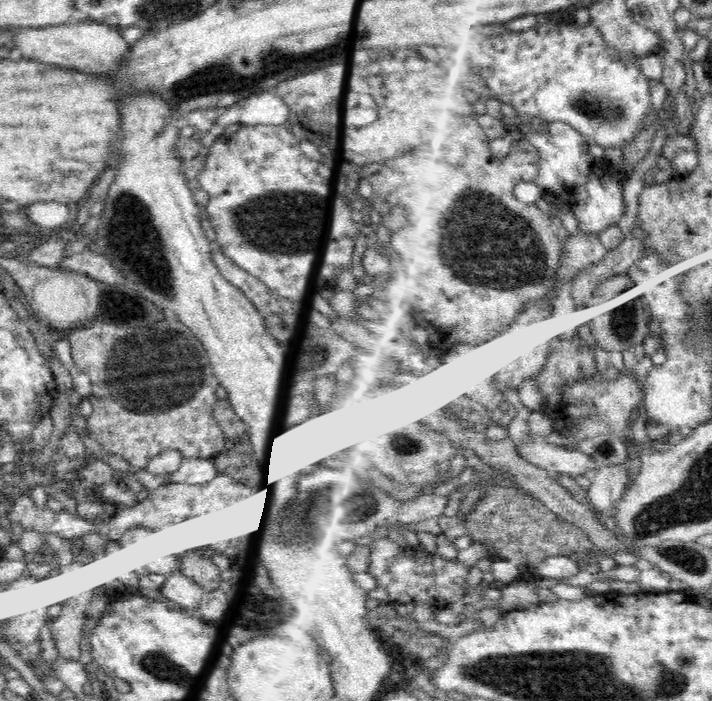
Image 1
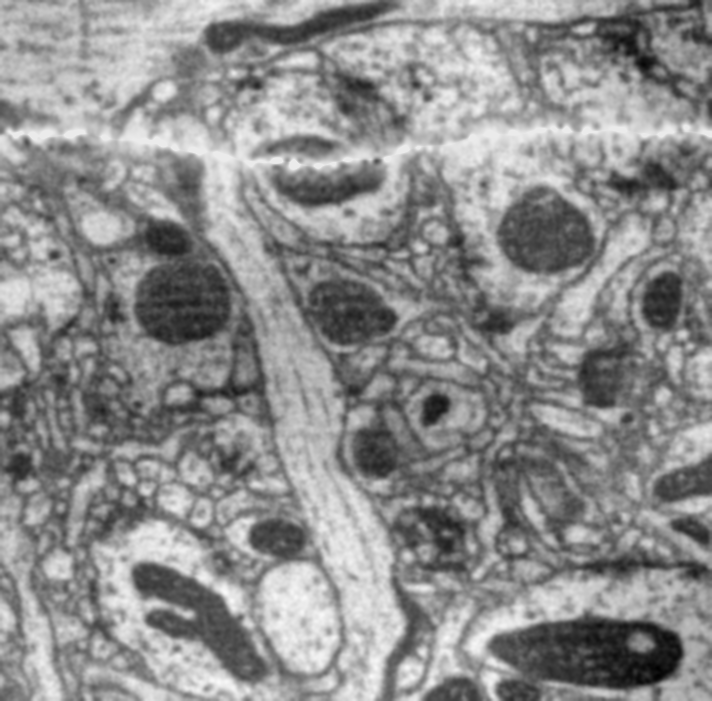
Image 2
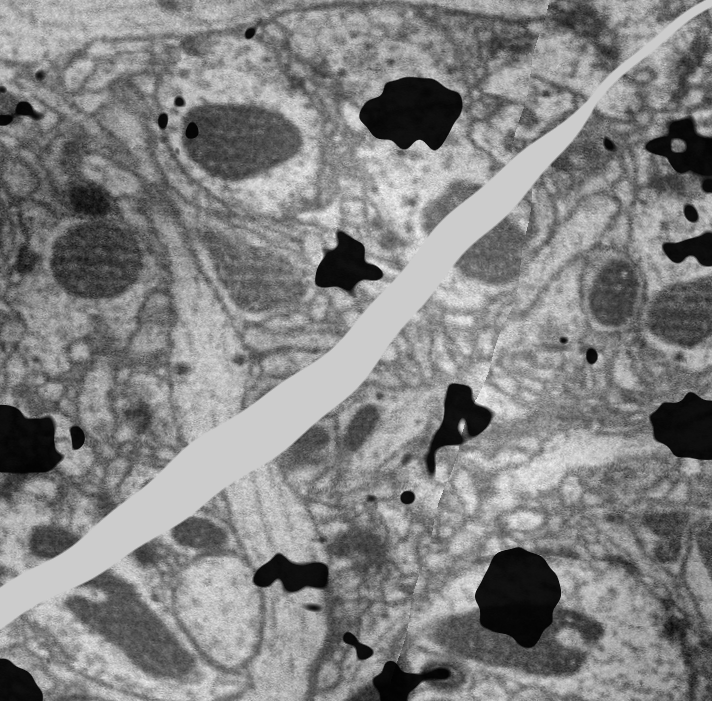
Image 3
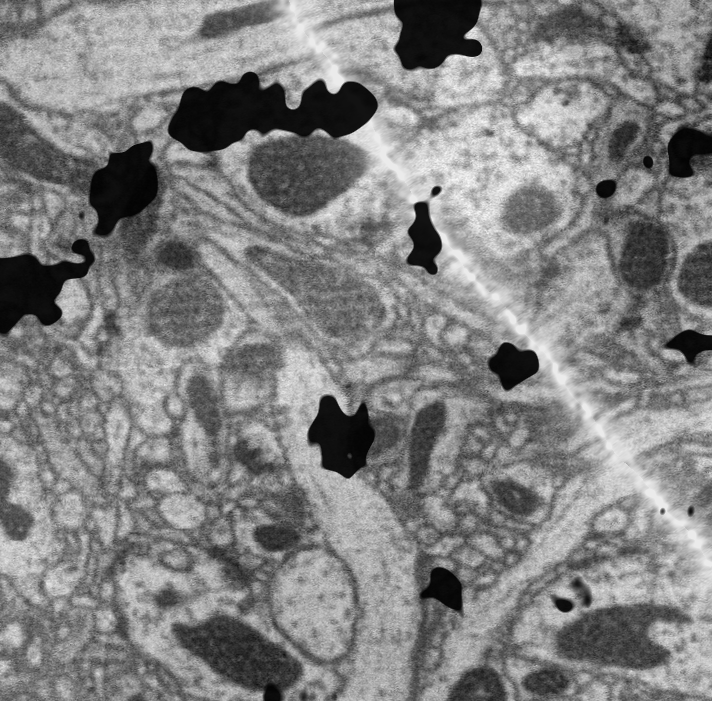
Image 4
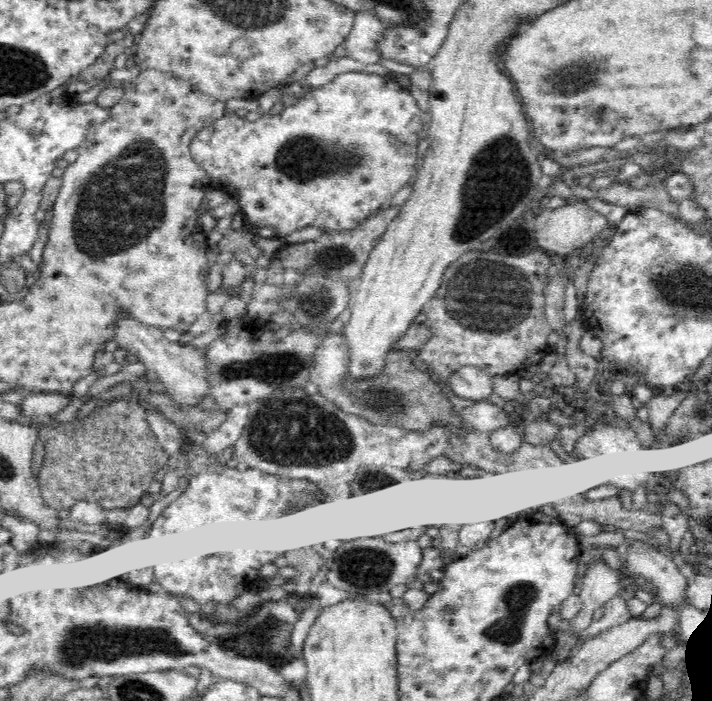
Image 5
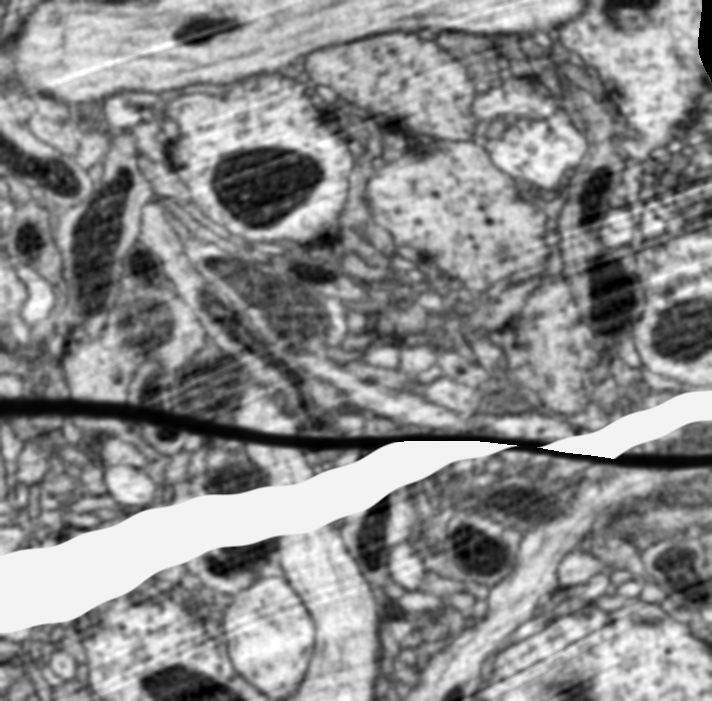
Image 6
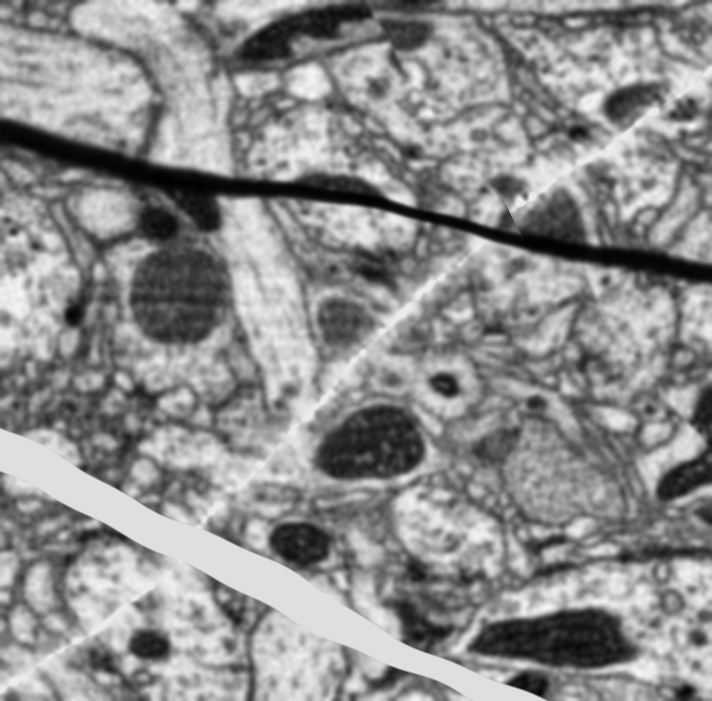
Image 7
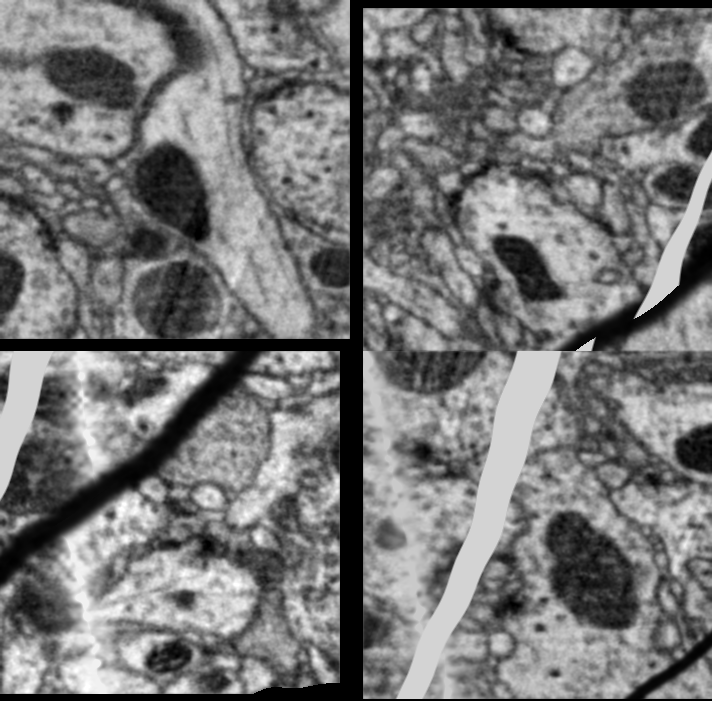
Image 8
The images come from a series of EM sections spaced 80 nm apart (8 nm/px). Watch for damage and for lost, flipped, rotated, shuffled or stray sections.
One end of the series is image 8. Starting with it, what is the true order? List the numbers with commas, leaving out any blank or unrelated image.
8, 5, 7, 1, 2, 3, 4, 6

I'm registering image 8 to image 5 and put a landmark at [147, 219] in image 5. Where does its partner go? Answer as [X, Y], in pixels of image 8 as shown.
[564, 592]

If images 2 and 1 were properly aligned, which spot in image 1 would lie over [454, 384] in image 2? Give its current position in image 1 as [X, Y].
[424, 429]

